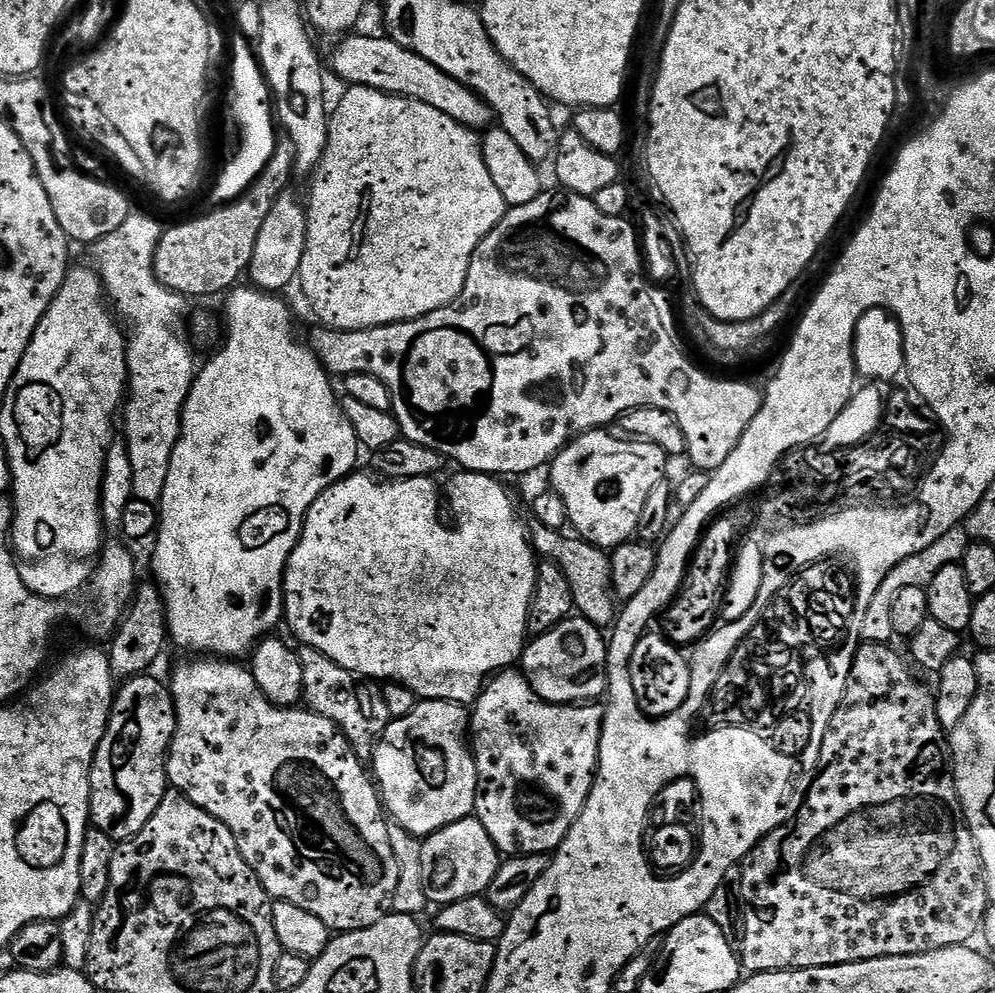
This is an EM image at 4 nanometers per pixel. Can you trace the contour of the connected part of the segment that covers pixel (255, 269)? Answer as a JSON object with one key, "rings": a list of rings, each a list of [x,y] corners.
{"rings":[[[295,190],[284,192],[276,199],[274,206],[270,206],[270,214],[266,214],[262,230],[258,230],[258,242],[247,270],[247,275],[252,276],[251,283],[265,292],[283,293],[283,288],[300,275],[307,233],[308,210],[305,201]]]}

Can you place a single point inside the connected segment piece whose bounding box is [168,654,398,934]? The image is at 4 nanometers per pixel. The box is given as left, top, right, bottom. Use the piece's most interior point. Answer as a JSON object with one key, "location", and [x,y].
{"location":[305,811]}

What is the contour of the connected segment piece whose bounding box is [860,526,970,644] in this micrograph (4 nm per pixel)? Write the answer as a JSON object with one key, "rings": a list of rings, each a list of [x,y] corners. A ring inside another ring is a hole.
{"rings":[[[967,527],[951,528],[946,530],[946,534],[942,534],[942,538],[938,538],[938,542],[934,542],[934,546],[926,546],[926,550],[918,550],[918,554],[910,554],[906,562],[898,562],[898,566],[894,566],[894,570],[886,574],[882,586],[878,586],[878,594],[870,598],[870,607],[867,608],[866,618],[862,623],[861,641],[869,644],[888,644],[896,636],[894,622],[890,619],[890,609],[894,607],[894,598],[898,598],[899,591],[910,587],[927,589],[928,584],[934,582],[935,576],[942,571],[942,566],[960,564],[963,561],[969,543]]]}

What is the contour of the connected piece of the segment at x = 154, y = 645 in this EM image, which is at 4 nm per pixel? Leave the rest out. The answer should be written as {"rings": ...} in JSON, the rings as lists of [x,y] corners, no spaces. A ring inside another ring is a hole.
{"rings":[[[141,583],[136,589],[136,595],[131,604],[128,605],[118,627],[115,629],[116,637],[112,640],[112,648],[107,649],[108,665],[112,671],[113,677],[117,681],[123,682],[151,673],[156,664],[156,659],[164,652],[164,647],[169,647],[170,637],[168,634],[168,615],[164,613],[164,597],[160,595],[159,587],[155,583]]]}

